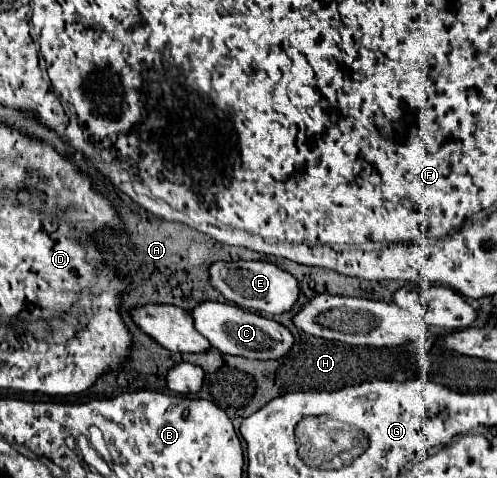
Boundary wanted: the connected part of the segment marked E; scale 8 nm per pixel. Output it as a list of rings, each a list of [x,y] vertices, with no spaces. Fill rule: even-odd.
[[[242,259],[240,261],[216,261],[210,267],[210,283],[228,301],[236,303],[242,309],[250,309],[262,315],[276,315],[276,313],[290,311],[300,295],[296,277],[268,261],[242,261]]]

